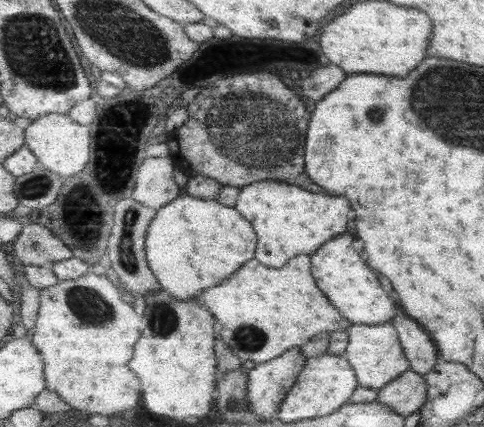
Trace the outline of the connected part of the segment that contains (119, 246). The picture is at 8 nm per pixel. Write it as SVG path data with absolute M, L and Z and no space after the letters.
M134 198L124 199L116 207L114 225L107 246L109 261L120 281L126 285L134 298L146 296L163 289L158 279L156 279L156 275L150 269L145 248L148 228L157 213L158 210L148 207Z

